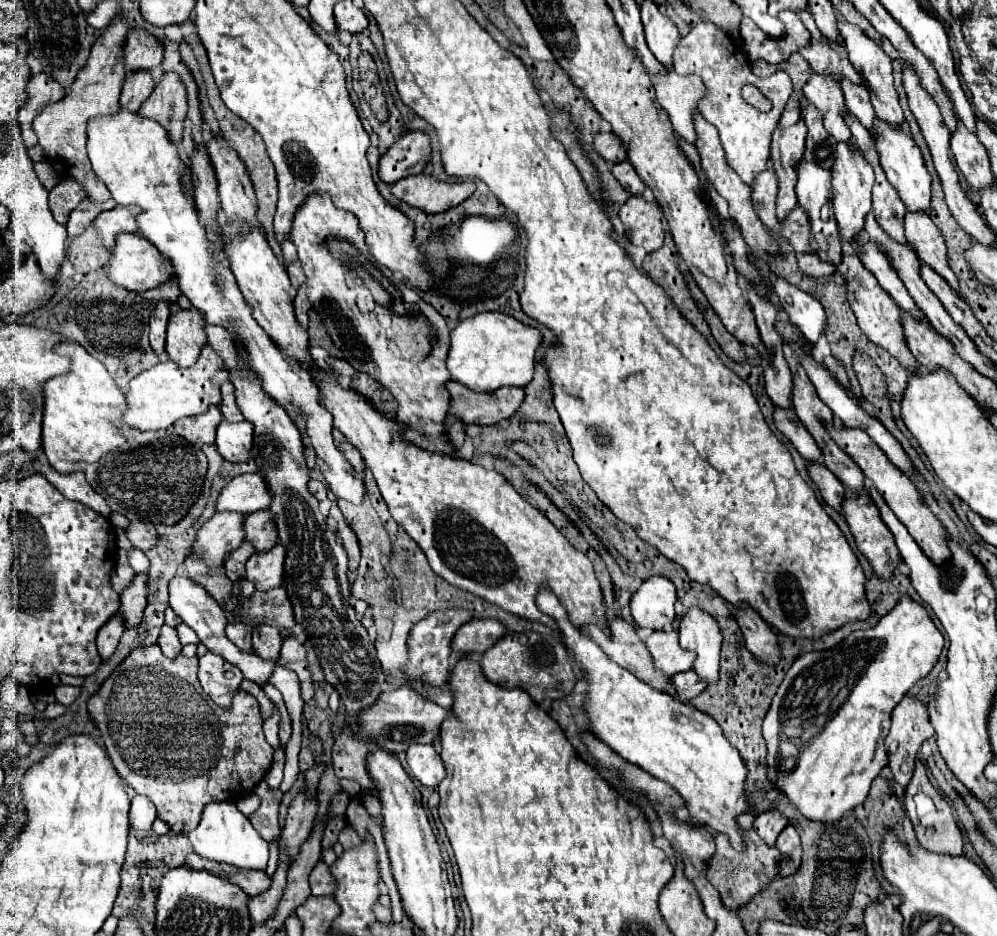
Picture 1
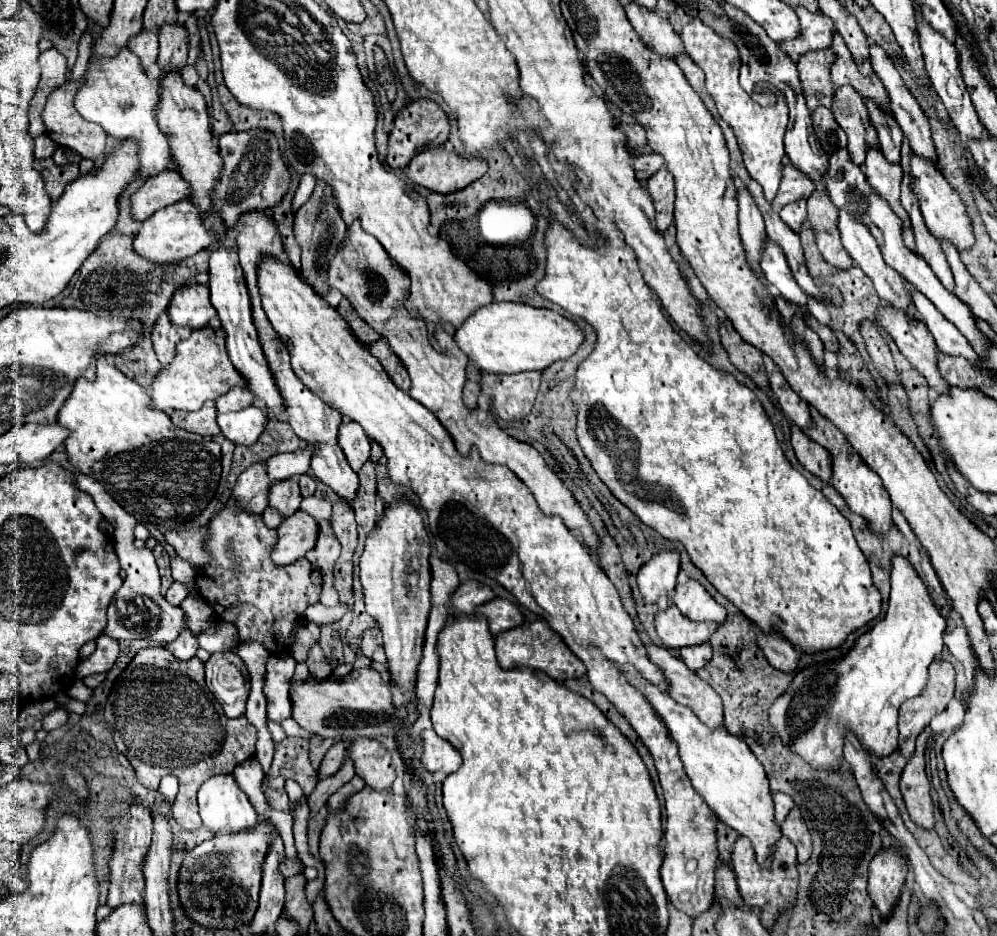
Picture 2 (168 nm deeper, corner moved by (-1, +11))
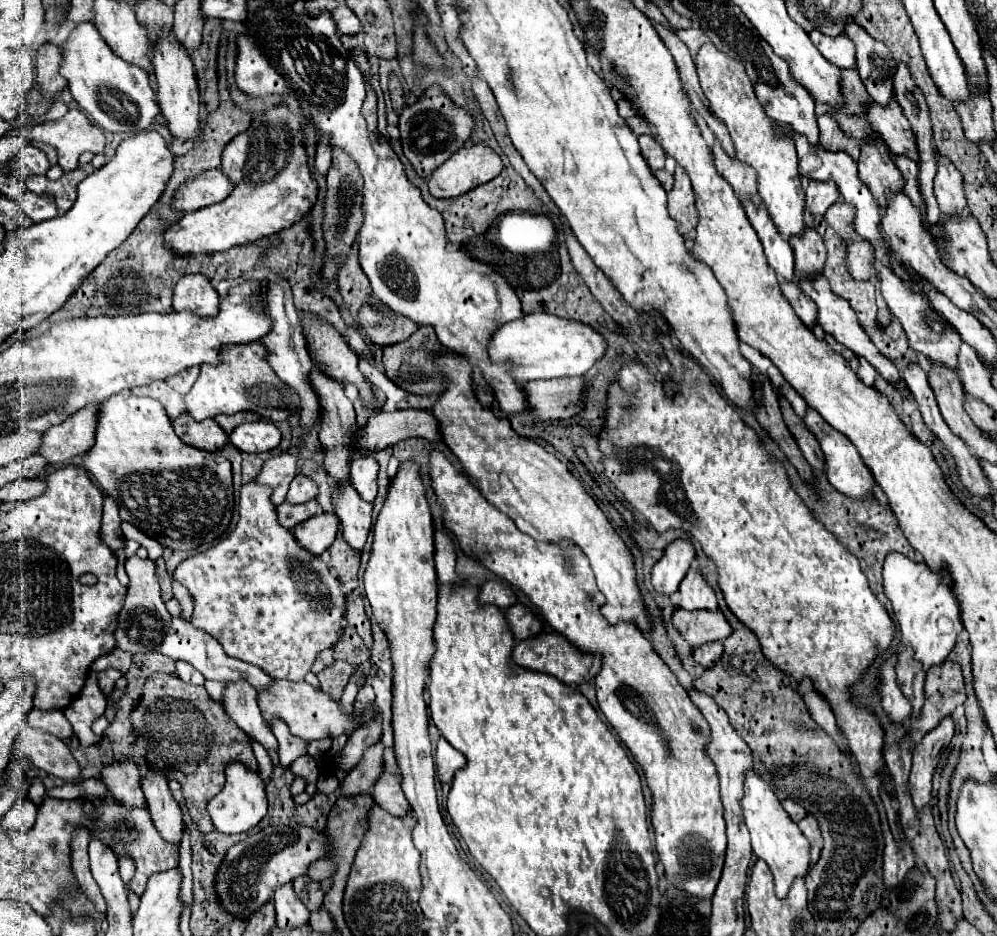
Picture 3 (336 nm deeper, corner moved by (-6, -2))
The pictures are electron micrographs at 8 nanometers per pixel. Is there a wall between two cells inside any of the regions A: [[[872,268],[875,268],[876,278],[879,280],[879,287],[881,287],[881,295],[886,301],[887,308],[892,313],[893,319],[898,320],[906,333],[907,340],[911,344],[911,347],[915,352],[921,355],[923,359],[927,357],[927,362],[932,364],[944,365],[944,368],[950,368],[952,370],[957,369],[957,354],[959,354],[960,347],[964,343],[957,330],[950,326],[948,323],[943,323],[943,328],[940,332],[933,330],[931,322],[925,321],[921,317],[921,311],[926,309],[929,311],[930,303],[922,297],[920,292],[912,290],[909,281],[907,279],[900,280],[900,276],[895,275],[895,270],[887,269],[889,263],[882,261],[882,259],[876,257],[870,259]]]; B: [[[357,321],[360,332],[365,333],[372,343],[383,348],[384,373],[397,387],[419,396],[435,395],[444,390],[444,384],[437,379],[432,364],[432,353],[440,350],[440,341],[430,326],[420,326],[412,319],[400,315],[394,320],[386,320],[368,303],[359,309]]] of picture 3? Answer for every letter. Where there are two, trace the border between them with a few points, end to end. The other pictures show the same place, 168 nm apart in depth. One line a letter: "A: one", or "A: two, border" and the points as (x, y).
A: one
B: two, border (419, 325), (404, 340), (386, 345), (383, 348)

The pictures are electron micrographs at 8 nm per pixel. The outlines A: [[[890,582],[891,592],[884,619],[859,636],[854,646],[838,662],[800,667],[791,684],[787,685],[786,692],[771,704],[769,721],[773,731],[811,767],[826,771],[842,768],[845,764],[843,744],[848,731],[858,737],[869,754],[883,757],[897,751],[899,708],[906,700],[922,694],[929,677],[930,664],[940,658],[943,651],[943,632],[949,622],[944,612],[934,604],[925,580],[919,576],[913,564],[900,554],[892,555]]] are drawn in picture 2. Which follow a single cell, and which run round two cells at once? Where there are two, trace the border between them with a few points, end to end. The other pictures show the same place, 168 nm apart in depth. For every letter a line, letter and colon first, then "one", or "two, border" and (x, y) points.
A: one

